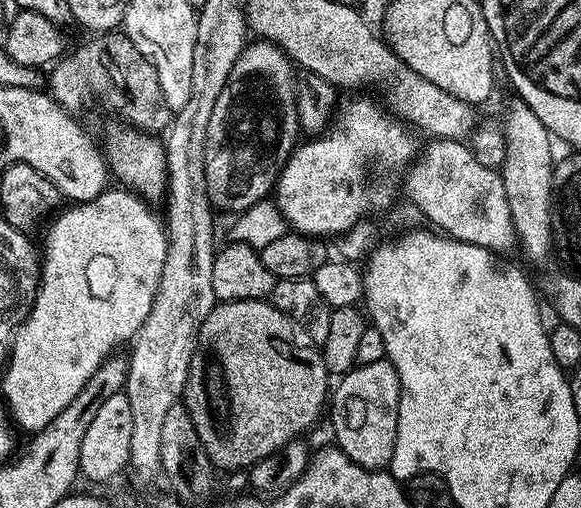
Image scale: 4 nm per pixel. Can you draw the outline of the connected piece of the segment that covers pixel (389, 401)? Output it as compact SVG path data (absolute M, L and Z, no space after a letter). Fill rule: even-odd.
M388 358L373 361L370 365L357 365L345 375L339 376L340 383L330 391L330 415L332 431L336 434L335 446L350 461L362 465L368 471L383 471L394 457L394 441L398 437L398 405L400 404L400 382L394 365Z

